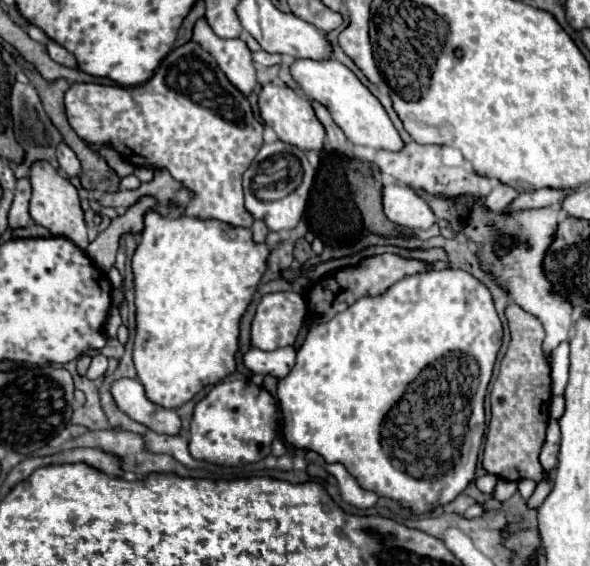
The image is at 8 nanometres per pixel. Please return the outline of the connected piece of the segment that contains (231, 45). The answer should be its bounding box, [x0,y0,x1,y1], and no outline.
[192,17,258,97]

